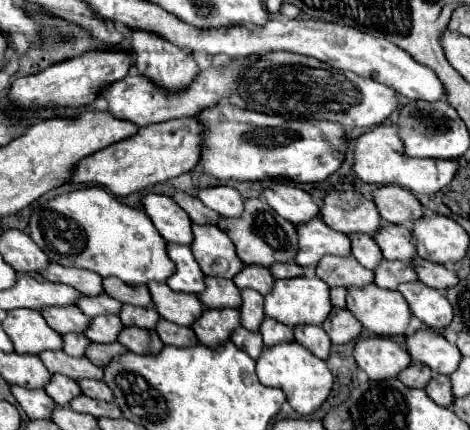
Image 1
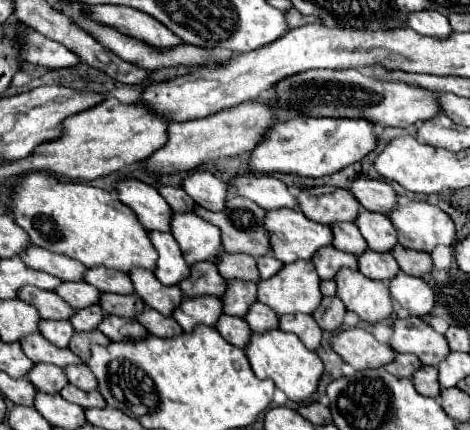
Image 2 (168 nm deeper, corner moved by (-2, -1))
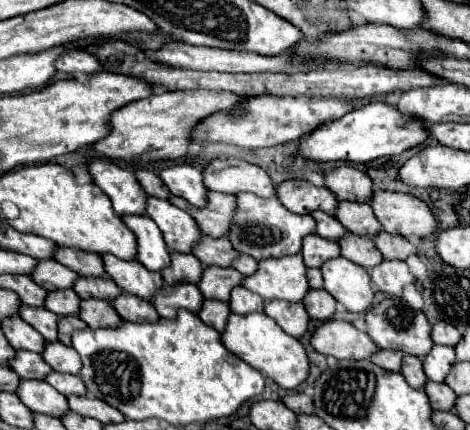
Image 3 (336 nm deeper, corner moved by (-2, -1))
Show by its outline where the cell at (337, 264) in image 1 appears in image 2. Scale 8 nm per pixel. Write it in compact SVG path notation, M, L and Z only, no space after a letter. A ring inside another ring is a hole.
M324 246L314 254L312 264L316 266L316 272L322 280L326 280L326 278L332 280L334 274L338 272L338 268L342 268L342 266L356 268L356 256L348 254L348 252L342 252L334 246Z

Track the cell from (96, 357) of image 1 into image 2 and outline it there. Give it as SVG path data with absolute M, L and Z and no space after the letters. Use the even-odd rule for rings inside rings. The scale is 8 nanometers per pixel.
M100 330L74 332L74 336L72 336L68 348L86 362L86 358L90 356L90 346L92 346L92 344L102 344L102 346L106 346L106 344L110 344L110 340L108 340Z

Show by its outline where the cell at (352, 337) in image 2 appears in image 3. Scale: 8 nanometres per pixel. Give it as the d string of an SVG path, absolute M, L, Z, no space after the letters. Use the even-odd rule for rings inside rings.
M326 320L312 334L312 346L320 354L338 360L366 360L380 350L366 332L360 332L344 320Z

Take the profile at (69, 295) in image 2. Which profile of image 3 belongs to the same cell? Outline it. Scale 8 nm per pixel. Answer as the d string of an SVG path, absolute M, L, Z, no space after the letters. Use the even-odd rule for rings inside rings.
M44 260L44 262L38 262L32 274L32 280L46 290L66 290L74 286L78 276L56 260Z

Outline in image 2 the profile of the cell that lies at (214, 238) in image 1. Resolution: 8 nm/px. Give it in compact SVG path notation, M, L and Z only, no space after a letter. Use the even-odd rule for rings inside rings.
M174 212L170 218L170 232L188 264L214 260L222 250L220 230L194 212Z

